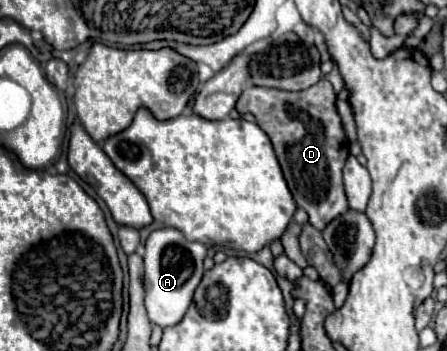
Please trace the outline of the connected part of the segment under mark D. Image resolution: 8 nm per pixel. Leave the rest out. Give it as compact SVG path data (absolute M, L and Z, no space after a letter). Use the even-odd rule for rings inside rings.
M320 79L316 85L296 93L264 89L248 83L236 103L236 109L240 115L252 113L258 127L270 137L288 189L296 205L308 213L312 227L322 231L334 217L348 209L342 185L348 139L336 111L336 93L330 81Z

